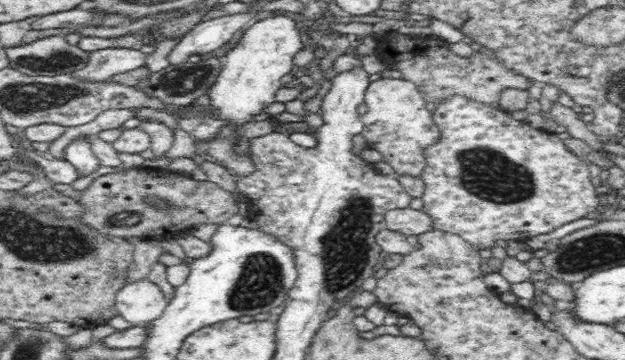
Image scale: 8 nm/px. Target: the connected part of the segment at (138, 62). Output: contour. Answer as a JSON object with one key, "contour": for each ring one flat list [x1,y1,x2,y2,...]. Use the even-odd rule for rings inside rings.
{"contour":[[107,48,88,52,84,67,72,72,79,79,105,81,112,75,145,66,146,54,127,48]]}

